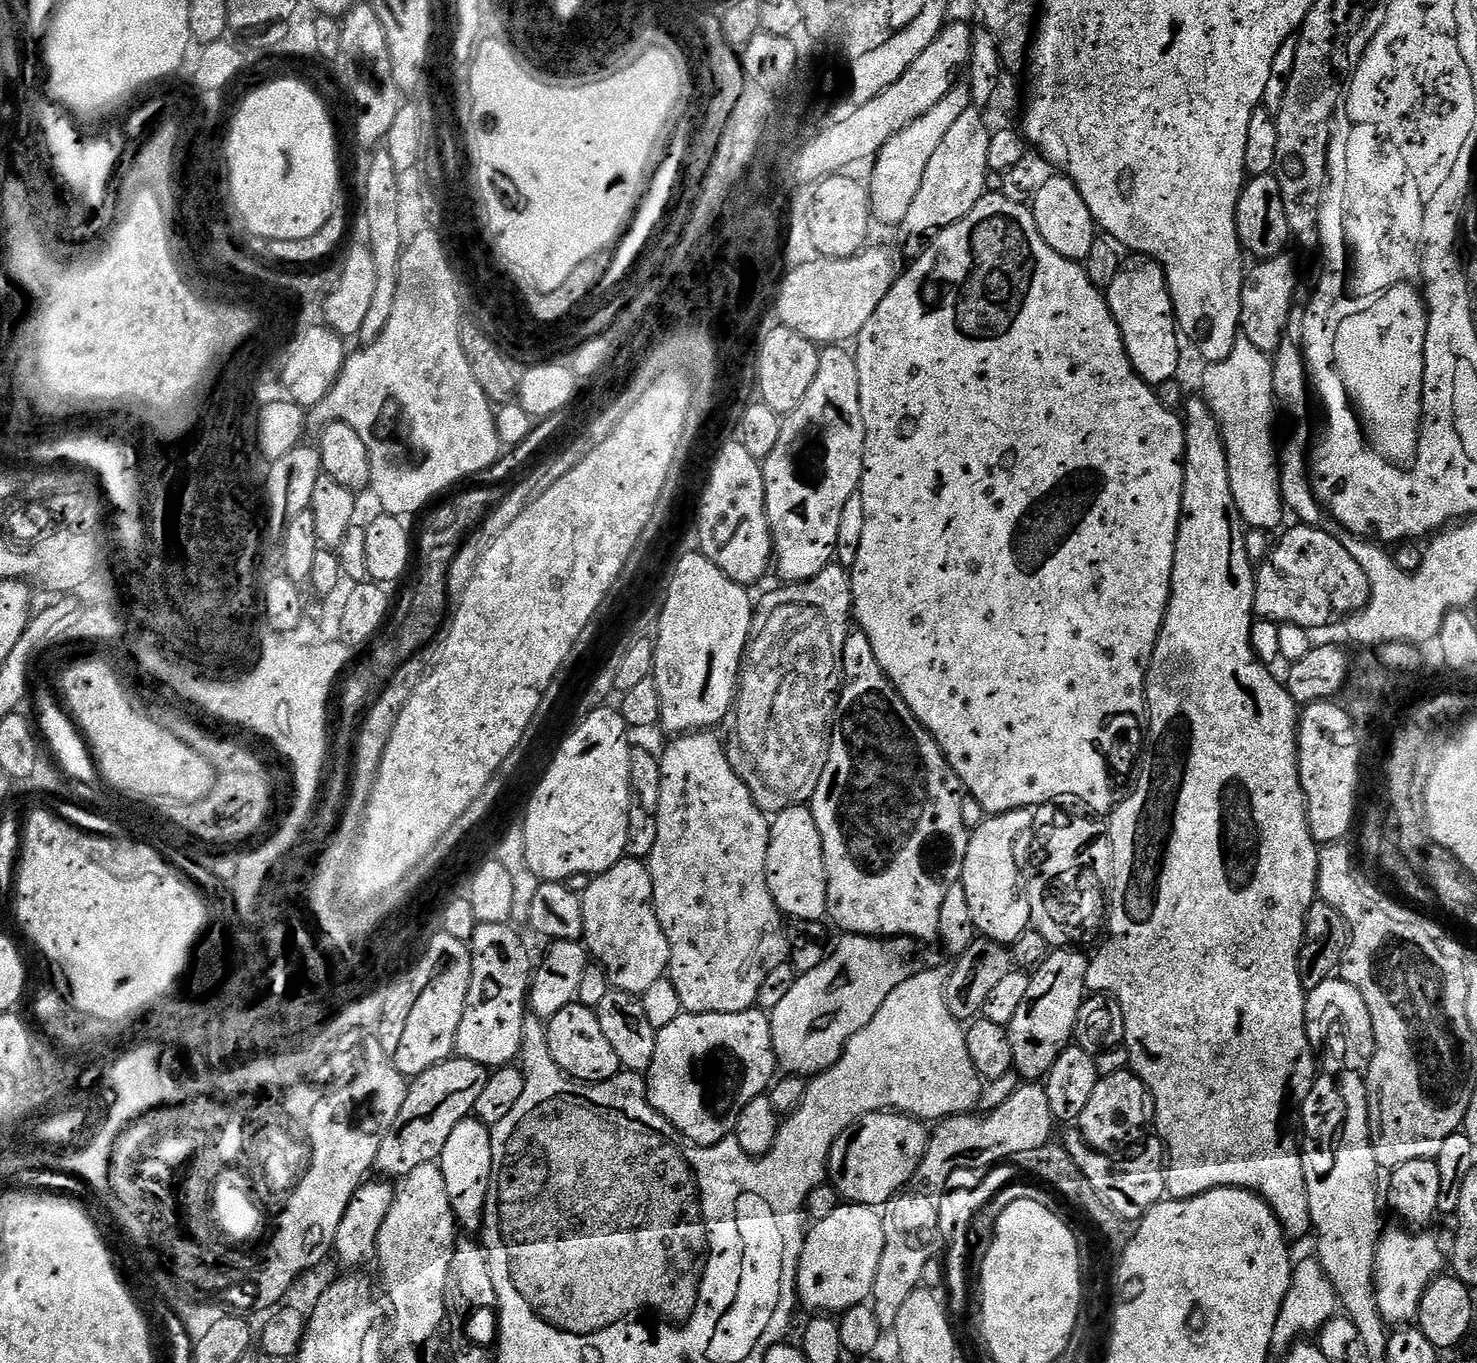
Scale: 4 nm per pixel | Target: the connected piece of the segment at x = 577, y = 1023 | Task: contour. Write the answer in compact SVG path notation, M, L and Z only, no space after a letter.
M579 1002L571 1004L558 1010L558 1014L547 1021L546 1027L550 1054L567 1076L585 1080L587 1084L601 1084L622 1071L618 1054L614 1054L614 1046L610 1046L609 1039L602 1032L602 1022L593 1009Z

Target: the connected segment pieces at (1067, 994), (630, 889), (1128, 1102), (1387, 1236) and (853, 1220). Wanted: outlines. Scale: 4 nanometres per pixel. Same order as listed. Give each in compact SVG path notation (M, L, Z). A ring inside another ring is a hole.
M1068 948L1051 952L1046 962L1031 973L1030 991L1026 993L1022 1006L1018 1006L1018 1014L1014 1014L1006 1026L1012 1047L1012 1063L1025 1081L1043 1081L1065 1048L1073 1043L1078 1010L1086 999L1090 963L1089 957L1080 952L1083 951Z
M640 858L619 860L610 870L591 877L587 881L588 889L582 892L584 905L583 943L589 953L598 959L599 967L608 973L609 985L617 992L642 994L654 986L654 982L665 979L668 963L672 957L672 947L658 922L658 914L652 899L654 898L654 882L647 863Z
M1131 1070L1101 1076L1078 1121L1078 1131L1082 1139L1094 1151L1109 1154L1123 1153L1123 1148L1128 1148L1131 1144L1139 1145L1149 1135L1148 1128L1150 1132L1150 1093Z
M1392 1228L1380 1237L1376 1251L1376 1294L1380 1297L1380 1312L1392 1326L1408 1326L1419 1317L1420 1299L1428 1285L1446 1268L1446 1252L1428 1230Z
M841 1203L841 1208L824 1216L804 1236L802 1258L798 1262L796 1294L801 1309L809 1308L812 1314L843 1314L857 1308L871 1297L874 1278L878 1278L878 1266L882 1262L882 1250L886 1246L884 1217L879 1207L871 1204Z

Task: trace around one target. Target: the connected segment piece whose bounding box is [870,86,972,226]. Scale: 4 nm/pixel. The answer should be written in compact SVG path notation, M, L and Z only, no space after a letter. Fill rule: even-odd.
M967 86L951 88L926 114L922 114L914 122L904 124L880 148L874 157L872 168L872 184L870 195L872 198L872 214L877 221L884 224L898 226L910 214L910 204L918 195L918 188L922 186L922 178L926 174L926 162L934 150L946 138L946 130L954 126L954 121L972 107L972 90ZM876 164L876 165L875 165Z

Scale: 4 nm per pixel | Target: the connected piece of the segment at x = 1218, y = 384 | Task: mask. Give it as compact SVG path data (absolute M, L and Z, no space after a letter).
M1246 335L1236 337L1234 350L1230 350L1230 358L1222 358L1222 362L1208 364L1204 372L1203 399L1208 401L1208 409L1220 423L1224 434L1224 445L1228 450L1230 466L1230 488L1234 490L1234 500L1238 502L1238 510L1242 514L1245 525L1249 529L1257 528L1275 533L1275 528L1286 517L1284 499L1280 493L1280 456L1278 440L1276 444L1276 391L1274 390L1273 357L1267 352L1258 350L1254 342Z

